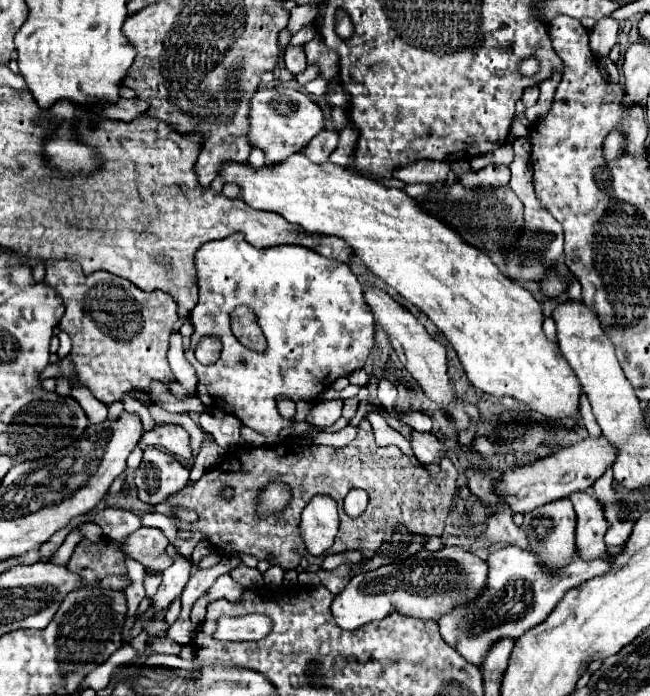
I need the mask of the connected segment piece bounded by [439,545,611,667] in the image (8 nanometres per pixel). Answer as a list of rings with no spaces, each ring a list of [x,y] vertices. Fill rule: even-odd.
[[[509,545],[493,551],[487,557],[487,565],[489,573],[483,595],[479,595],[475,603],[455,607],[455,611],[449,611],[443,615],[443,619],[439,619],[439,633],[443,635],[443,641],[455,647],[463,659],[475,663],[477,667],[483,665],[483,655],[487,655],[487,647],[491,647],[495,639],[519,639],[525,631],[541,623],[555,609],[563,597],[563,591],[607,571],[611,567],[611,555],[603,555],[593,561],[577,559],[559,571],[553,571],[537,555]]]

